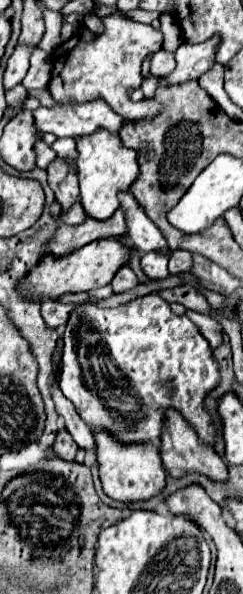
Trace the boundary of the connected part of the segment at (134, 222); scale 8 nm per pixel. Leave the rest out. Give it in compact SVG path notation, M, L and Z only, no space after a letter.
M130 191L120 193L120 201L122 201L122 209L128 215L128 239L134 243L134 247L140 253L156 251L162 255L170 255L170 247L168 247L164 235L144 215L140 205L136 205L136 199L130 195Z

